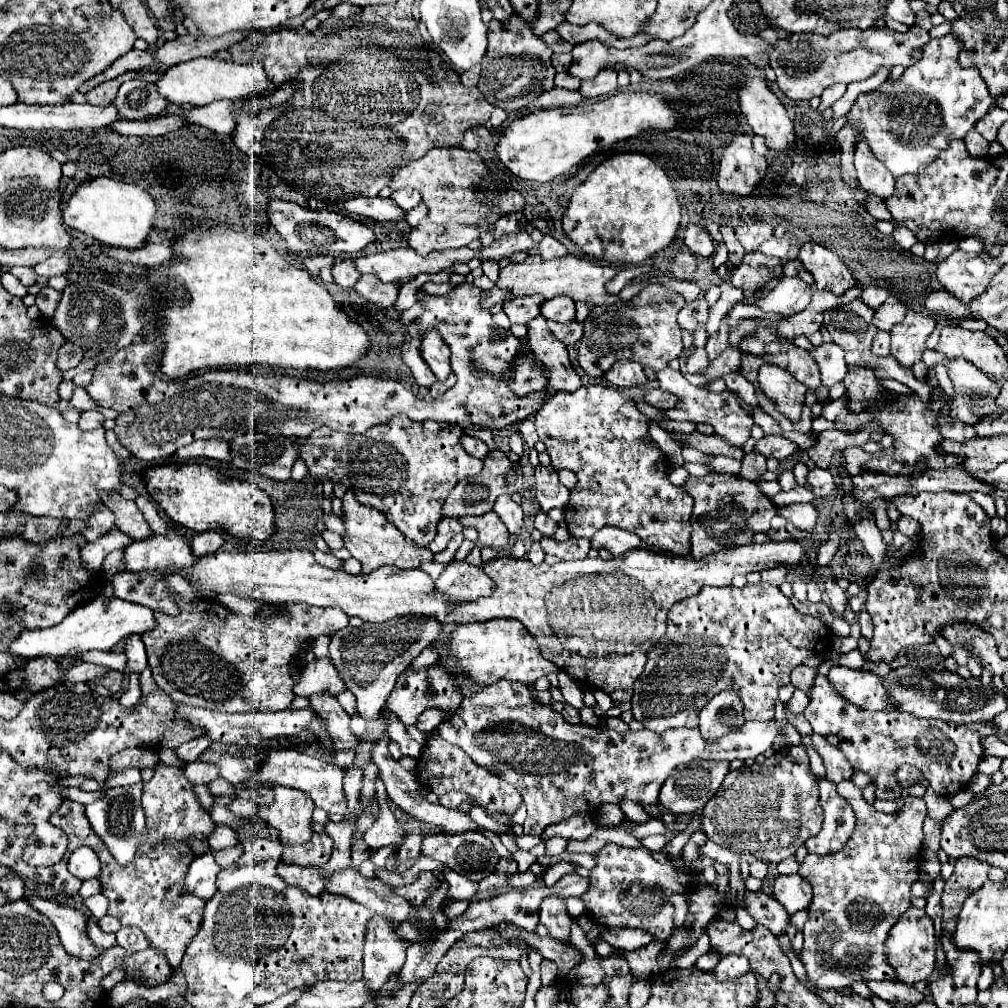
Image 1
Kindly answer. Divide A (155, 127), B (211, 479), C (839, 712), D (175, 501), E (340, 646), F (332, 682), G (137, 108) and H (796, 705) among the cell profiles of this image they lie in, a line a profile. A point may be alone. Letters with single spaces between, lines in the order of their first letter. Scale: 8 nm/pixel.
A
B D
C
E
F
G
H

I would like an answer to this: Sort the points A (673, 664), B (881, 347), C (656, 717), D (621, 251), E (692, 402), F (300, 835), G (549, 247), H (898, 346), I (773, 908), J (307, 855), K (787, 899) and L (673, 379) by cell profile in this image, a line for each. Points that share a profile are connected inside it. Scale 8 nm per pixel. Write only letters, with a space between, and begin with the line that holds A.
A C
B
D
E L
F
G
H
I
J
K

